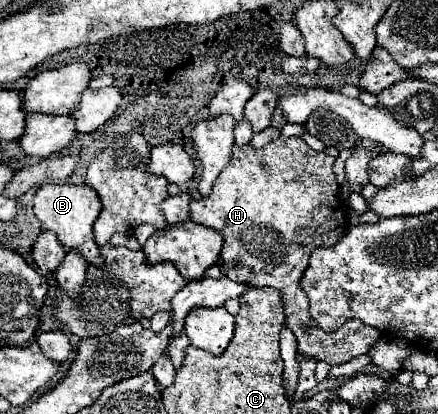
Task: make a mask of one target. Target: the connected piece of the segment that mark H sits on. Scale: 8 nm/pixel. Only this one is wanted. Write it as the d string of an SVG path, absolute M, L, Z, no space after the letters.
M280 136L260 150L252 150L248 144L232 150L232 160L224 172L216 178L214 190L208 198L196 198L190 204L190 218L202 226L210 226L224 236L222 266L230 280L248 284L252 288L270 286L276 288L284 302L286 326L294 332L298 340L298 350L316 360L328 364L342 364L354 356L366 354L370 346L380 338L376 328L370 328L362 320L346 320L338 330L324 332L308 314L308 296L300 288L304 270L308 268L308 258L316 246L334 246L342 240L348 228L348 204L340 196L340 186L332 172L334 156L326 152L312 150L300 136Z

